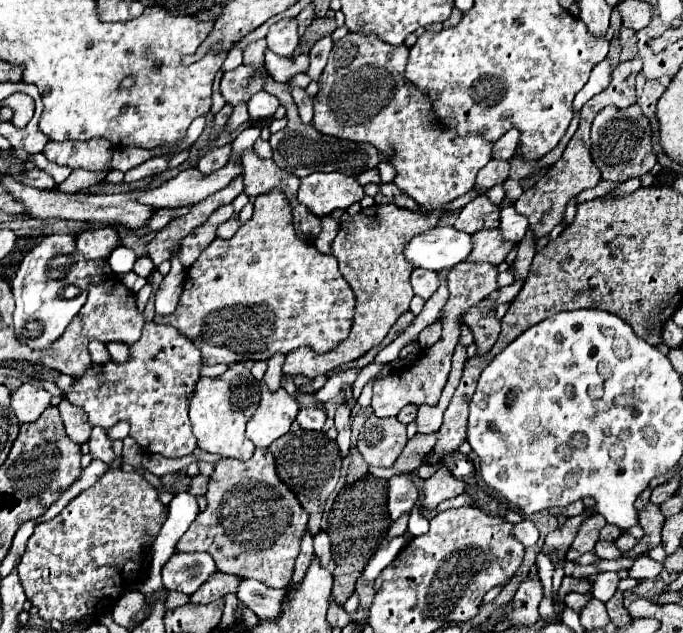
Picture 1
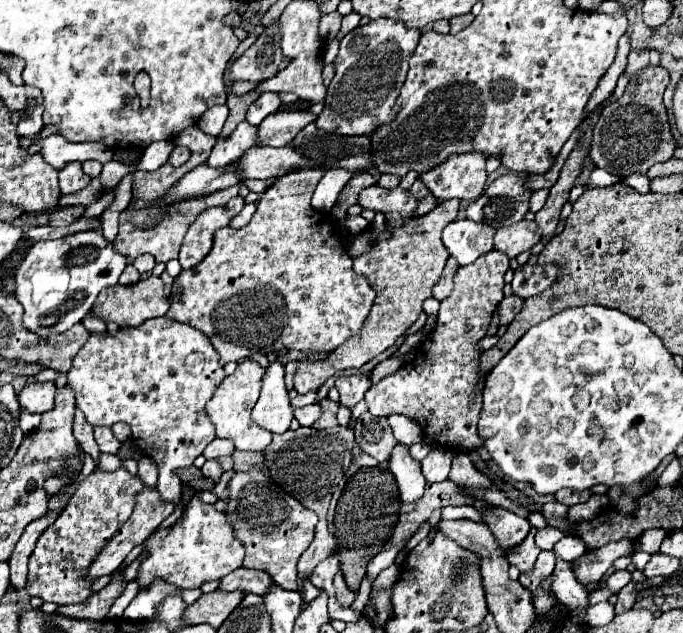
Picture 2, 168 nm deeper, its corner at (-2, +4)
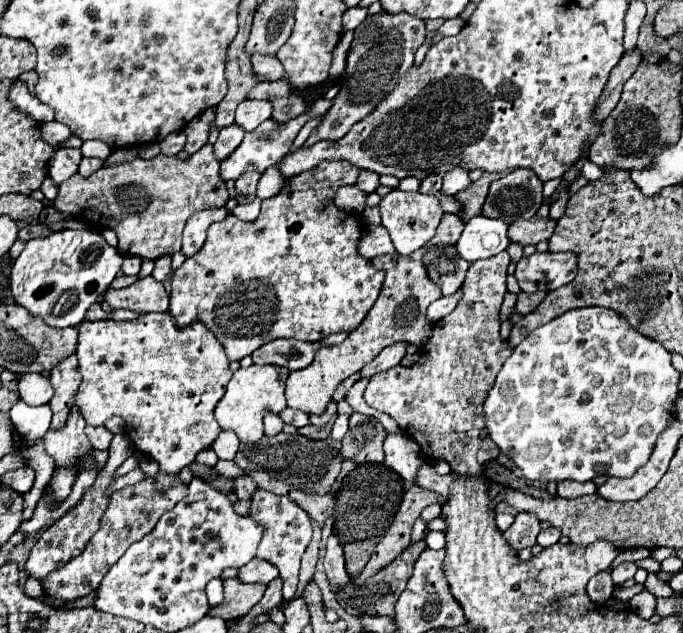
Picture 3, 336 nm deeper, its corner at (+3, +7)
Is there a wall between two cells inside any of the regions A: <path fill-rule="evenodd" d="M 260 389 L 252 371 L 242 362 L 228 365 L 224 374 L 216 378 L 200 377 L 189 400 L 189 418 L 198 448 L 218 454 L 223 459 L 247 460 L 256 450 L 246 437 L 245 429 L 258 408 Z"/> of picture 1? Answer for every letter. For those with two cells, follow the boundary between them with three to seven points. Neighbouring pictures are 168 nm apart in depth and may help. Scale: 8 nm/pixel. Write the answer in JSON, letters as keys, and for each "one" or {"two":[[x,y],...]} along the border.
{"A":"one"}

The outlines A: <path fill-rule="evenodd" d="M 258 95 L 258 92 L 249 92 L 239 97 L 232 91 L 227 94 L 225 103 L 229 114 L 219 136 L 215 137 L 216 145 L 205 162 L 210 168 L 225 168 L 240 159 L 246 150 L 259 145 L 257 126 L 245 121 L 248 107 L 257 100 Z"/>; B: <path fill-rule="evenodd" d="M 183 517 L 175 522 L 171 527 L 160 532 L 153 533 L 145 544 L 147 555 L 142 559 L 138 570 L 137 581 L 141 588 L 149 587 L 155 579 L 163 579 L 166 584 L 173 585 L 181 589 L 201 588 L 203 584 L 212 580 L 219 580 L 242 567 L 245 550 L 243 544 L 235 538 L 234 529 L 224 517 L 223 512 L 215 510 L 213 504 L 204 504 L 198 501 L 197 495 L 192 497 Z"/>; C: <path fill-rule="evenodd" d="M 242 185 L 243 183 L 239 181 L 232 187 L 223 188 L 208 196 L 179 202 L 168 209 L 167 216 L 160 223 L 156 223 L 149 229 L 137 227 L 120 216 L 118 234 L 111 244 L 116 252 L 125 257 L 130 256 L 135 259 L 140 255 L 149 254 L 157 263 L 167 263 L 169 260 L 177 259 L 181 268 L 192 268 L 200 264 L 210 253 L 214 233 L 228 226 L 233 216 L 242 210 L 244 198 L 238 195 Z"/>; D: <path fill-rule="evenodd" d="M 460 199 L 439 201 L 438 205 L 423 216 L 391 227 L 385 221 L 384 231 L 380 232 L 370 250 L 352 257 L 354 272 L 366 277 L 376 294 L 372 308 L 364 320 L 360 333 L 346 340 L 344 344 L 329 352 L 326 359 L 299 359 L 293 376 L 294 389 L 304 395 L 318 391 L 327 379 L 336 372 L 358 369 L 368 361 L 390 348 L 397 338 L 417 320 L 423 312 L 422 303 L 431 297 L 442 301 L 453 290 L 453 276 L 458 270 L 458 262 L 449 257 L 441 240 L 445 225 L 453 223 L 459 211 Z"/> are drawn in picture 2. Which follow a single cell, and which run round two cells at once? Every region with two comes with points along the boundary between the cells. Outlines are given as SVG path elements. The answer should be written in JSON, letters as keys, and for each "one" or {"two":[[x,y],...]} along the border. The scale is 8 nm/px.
{"A":{"two":[[244,121],[225,138],[217,140]]},"B":"one","C":{"two":[[238,196],[235,195],[224,205],[208,207],[187,228],[179,247],[177,259]]},"D":{"two":[[448,256],[439,277],[430,288],[432,296]]}}

